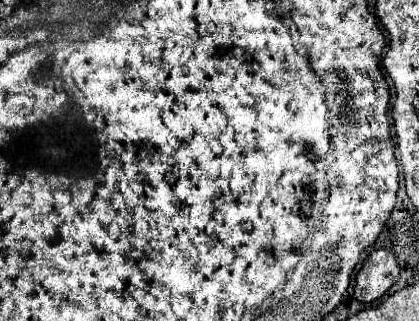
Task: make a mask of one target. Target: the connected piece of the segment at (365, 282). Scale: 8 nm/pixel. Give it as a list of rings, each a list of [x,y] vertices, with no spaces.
[[[375,249],[363,261],[355,277],[355,299],[361,303],[371,303],[383,297],[393,283],[399,279],[399,265],[393,253],[385,249]]]

